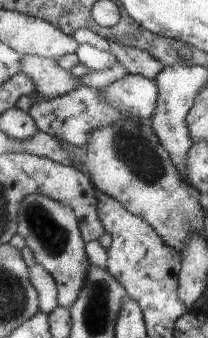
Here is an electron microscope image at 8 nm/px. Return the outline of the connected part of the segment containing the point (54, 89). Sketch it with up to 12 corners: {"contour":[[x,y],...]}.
{"contour":[[27,55],[21,71],[54,99],[84,84],[57,60]]}

